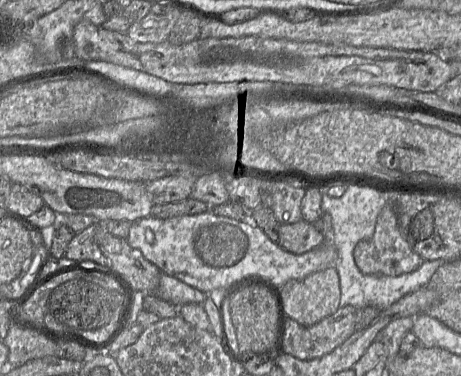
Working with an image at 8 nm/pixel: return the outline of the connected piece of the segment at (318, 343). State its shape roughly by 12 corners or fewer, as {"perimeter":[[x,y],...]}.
{"perimeter":[[360,307],[311,326],[287,316],[283,352],[311,360],[357,331]]}

